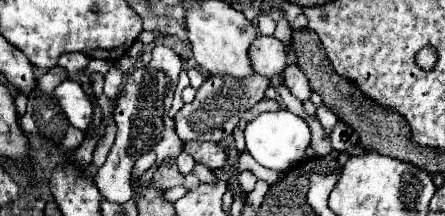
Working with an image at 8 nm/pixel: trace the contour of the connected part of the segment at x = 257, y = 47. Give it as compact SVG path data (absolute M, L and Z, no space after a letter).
M257 36L249 46L251 68L267 78L281 76L287 66L285 46L275 36Z

